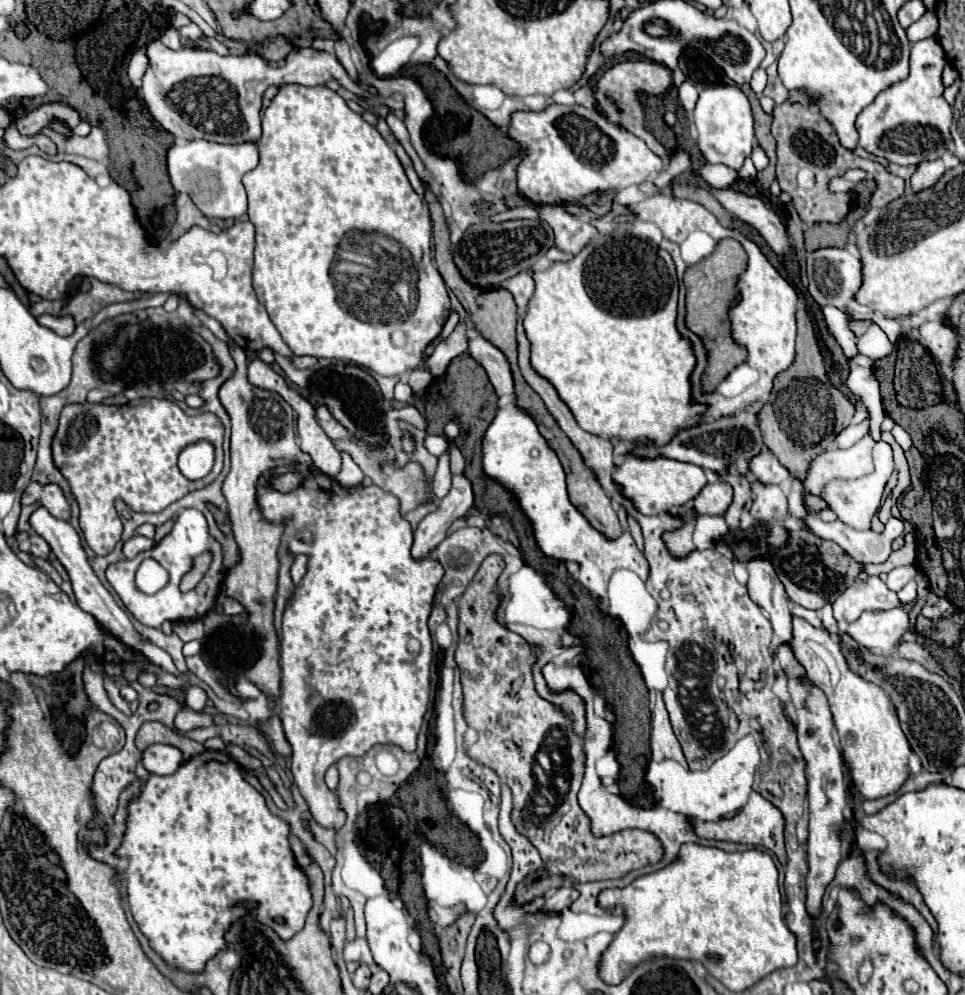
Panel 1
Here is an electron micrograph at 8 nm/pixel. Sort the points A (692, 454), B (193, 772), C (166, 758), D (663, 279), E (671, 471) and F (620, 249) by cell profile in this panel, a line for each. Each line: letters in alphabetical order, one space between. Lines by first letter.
A
B
C
D F
E

